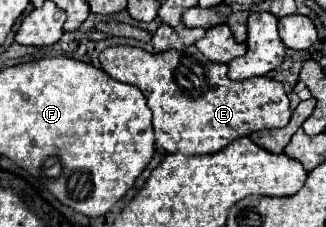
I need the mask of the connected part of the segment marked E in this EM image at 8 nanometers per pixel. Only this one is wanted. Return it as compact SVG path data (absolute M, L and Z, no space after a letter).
M117 45L101 51L99 61L113 79L143 91L153 111L157 145L167 153L215 153L253 131L285 127L291 117L289 97L279 81L269 77L231 81L227 77L227 65L209 61L195 45L183 51L169 49L163 53L147 53L139 47Z

